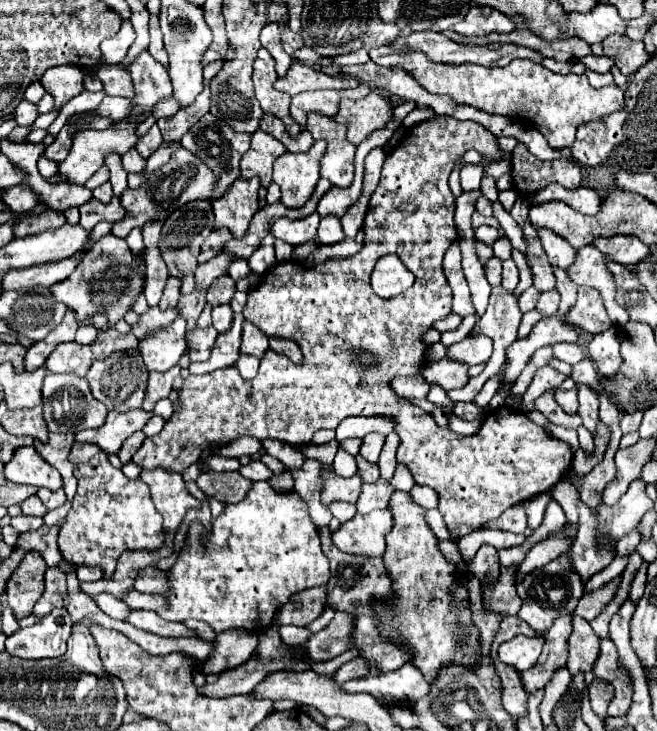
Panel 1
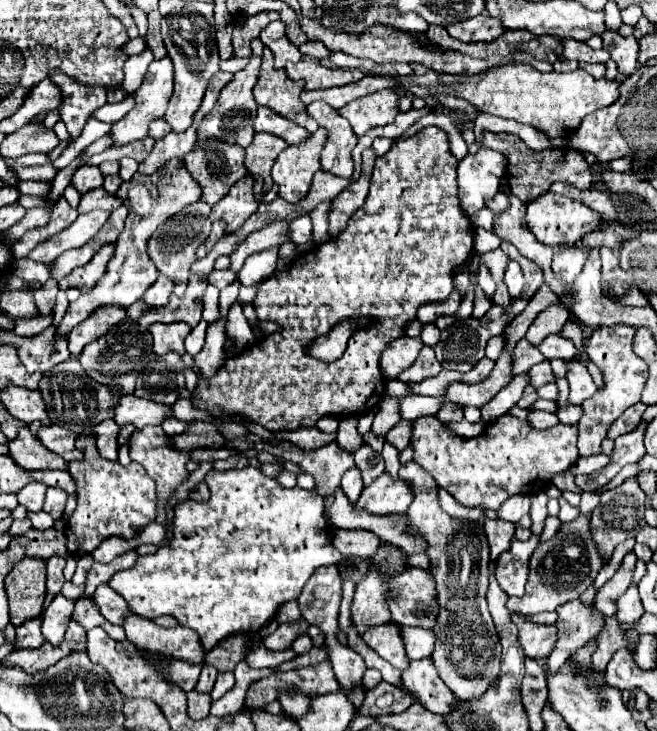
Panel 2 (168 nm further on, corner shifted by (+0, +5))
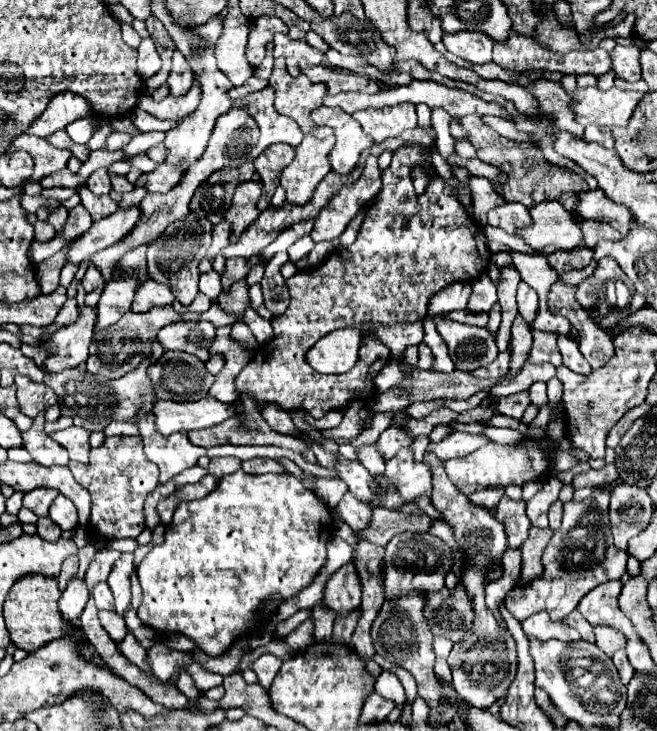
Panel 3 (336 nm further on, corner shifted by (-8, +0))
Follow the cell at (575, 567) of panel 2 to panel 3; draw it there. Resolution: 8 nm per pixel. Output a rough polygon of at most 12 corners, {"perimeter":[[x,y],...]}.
{"perimeter":[[607,487],[565,503],[543,575],[513,587],[517,621],[567,617],[591,589],[621,579]]}

